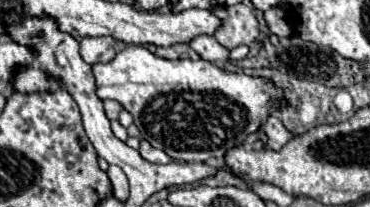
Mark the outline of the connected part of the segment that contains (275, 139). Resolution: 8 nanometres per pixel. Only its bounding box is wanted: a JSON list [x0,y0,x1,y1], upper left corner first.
[265,117,293,151]

